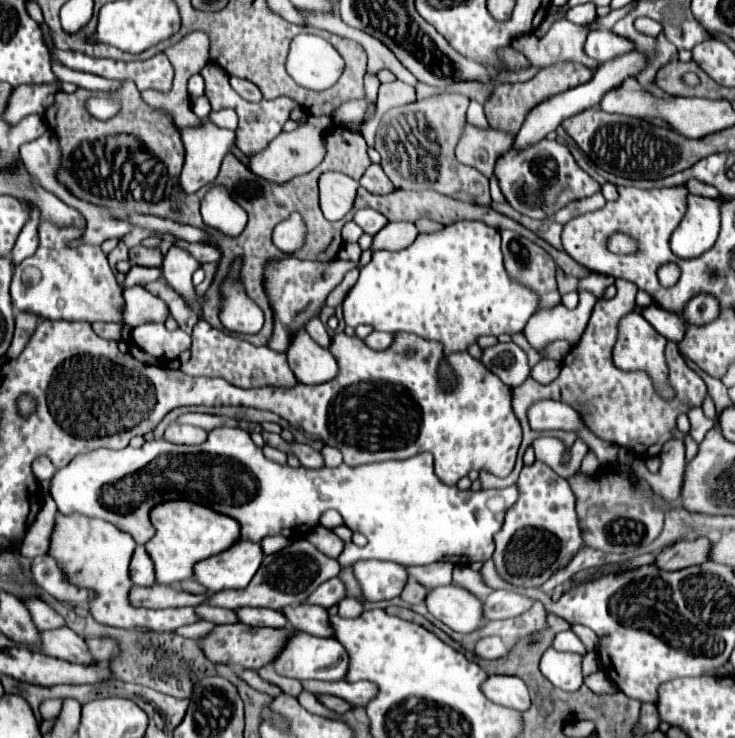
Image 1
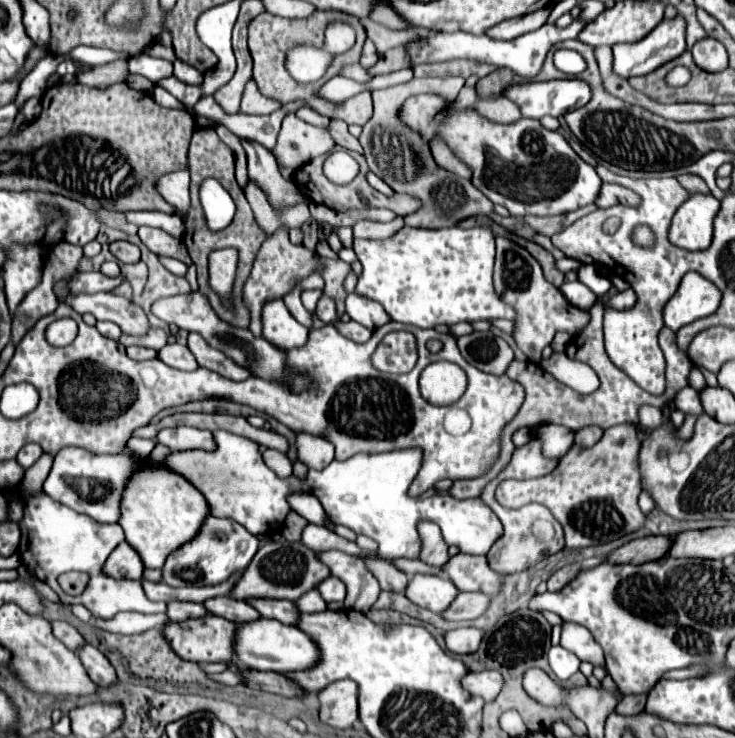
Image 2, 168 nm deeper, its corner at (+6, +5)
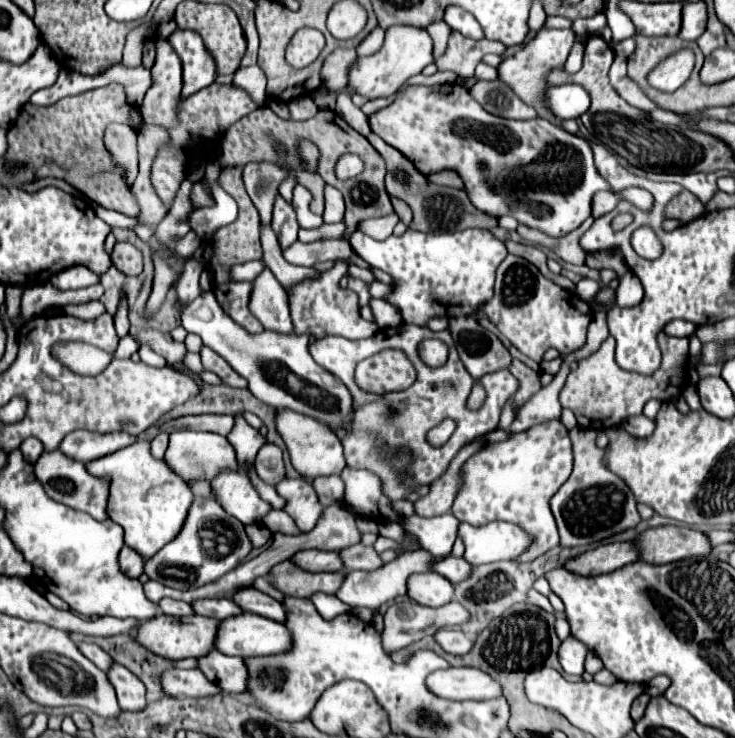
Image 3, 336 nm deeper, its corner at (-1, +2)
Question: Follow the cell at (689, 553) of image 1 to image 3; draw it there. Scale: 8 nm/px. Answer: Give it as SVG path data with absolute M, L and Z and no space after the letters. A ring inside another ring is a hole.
M617 542L617 544L605 544L595 550L587 550L575 558L569 558L563 568L579 574L579 576L597 576L613 572L625 564L637 562L637 548L631 542Z

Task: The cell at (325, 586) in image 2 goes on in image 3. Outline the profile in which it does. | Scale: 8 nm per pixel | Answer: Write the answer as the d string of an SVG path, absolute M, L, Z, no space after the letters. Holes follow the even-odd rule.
M417 548L413 552L399 552L395 560L387 562L385 566L381 568L375 568L373 572L365 572L365 570L359 570L359 572L349 572L343 586L339 588L339 592L335 594L339 600L343 600L345 604L349 606L365 606L365 608L373 608L375 612L375 618L373 618L371 624L378 633L383 631L383 616L379 614L379 608L389 602L389 600L395 600L397 596L403 596L407 594L407 578L413 574L413 572L427 572L431 570L433 566L433 560L443 560L445 556L431 556L427 550L423 548Z

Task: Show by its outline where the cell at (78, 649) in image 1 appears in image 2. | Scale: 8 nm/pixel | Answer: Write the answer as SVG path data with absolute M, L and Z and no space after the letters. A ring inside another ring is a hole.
M84 643L76 655L80 657L82 665L86 667L86 673L88 677L96 683L96 685L110 685L116 681L116 673L114 673L114 667L110 665L110 661L92 645Z

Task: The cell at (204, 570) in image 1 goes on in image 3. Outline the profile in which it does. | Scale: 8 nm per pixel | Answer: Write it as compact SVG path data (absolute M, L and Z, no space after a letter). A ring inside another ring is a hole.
M195 498L189 516L185 518L185 528L173 542L165 544L157 556L145 560L145 574L151 580L157 580L175 590L201 588L223 574L231 572L247 554L251 552L251 542L245 534L245 528L239 520L233 520L221 504L213 498Z

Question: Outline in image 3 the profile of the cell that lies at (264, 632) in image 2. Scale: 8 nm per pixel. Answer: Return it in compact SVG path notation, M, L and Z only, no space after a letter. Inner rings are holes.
M243 612L243 616L219 624L217 650L223 654L247 658L281 654L291 648L291 634L281 622Z

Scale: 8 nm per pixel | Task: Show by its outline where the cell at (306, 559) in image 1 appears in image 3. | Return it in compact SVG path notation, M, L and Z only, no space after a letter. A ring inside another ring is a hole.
M285 560L267 574L267 580L281 590L283 594L297 596L297 598L309 598L315 592L335 594L341 588L341 580L345 580L345 572L305 572L293 562Z

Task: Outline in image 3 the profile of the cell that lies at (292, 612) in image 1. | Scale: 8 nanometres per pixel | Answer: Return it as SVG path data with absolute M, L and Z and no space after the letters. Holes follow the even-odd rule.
M241 588L241 592L237 592L237 596L233 596L233 602L243 612L253 612L253 614L271 618L275 622L283 622L285 620L285 608L283 608L283 604L277 602L275 598L263 594L257 588Z

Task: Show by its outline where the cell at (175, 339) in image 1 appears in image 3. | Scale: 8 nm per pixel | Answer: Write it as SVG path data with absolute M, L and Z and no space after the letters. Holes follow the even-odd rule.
M125 336L125 338L121 338L115 356L117 358L131 358L135 352L137 352L137 342L131 336Z

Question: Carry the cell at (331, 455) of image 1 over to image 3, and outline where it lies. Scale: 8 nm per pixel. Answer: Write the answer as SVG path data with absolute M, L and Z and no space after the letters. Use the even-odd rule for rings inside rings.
M289 408L277 410L275 412L275 424L277 424L277 432L281 434L287 450L289 450L289 458L293 468L303 476L303 478L317 478L317 476L329 476L329 474L341 474L345 464L343 458L343 446L339 436L325 424L321 424L319 420L313 420L305 414L293 412Z

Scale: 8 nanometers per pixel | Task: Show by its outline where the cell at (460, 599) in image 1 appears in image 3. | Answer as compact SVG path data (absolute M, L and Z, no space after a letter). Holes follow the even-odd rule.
M437 572L415 574L407 580L407 594L425 606L443 606L453 598L453 584Z

